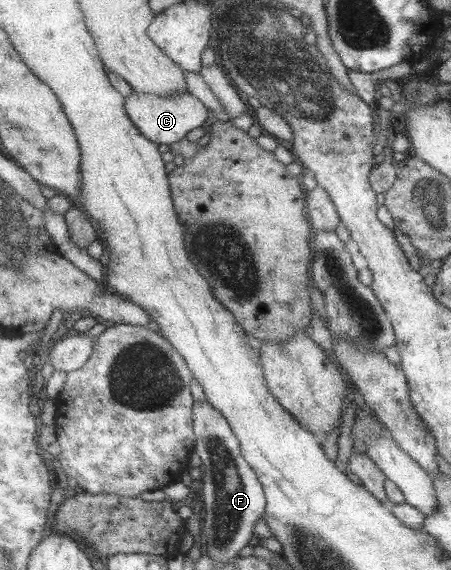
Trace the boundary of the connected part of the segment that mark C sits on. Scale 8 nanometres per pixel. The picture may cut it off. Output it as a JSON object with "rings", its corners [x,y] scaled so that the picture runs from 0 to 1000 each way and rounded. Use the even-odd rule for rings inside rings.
{"rings":[[[417,161],[379,168],[297,163],[279,172],[277,188],[293,214],[313,228],[315,235],[350,253],[375,254],[408,247],[417,232],[426,232],[430,225],[455,221],[466,205],[477,205],[457,182]]]}

